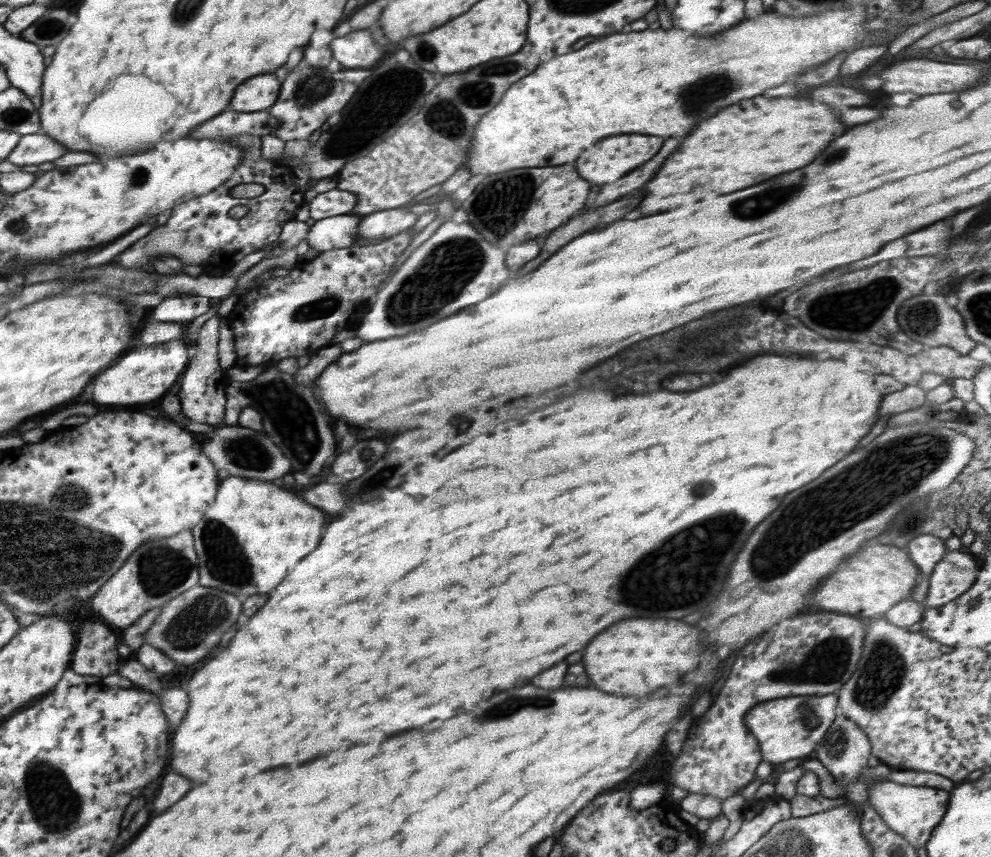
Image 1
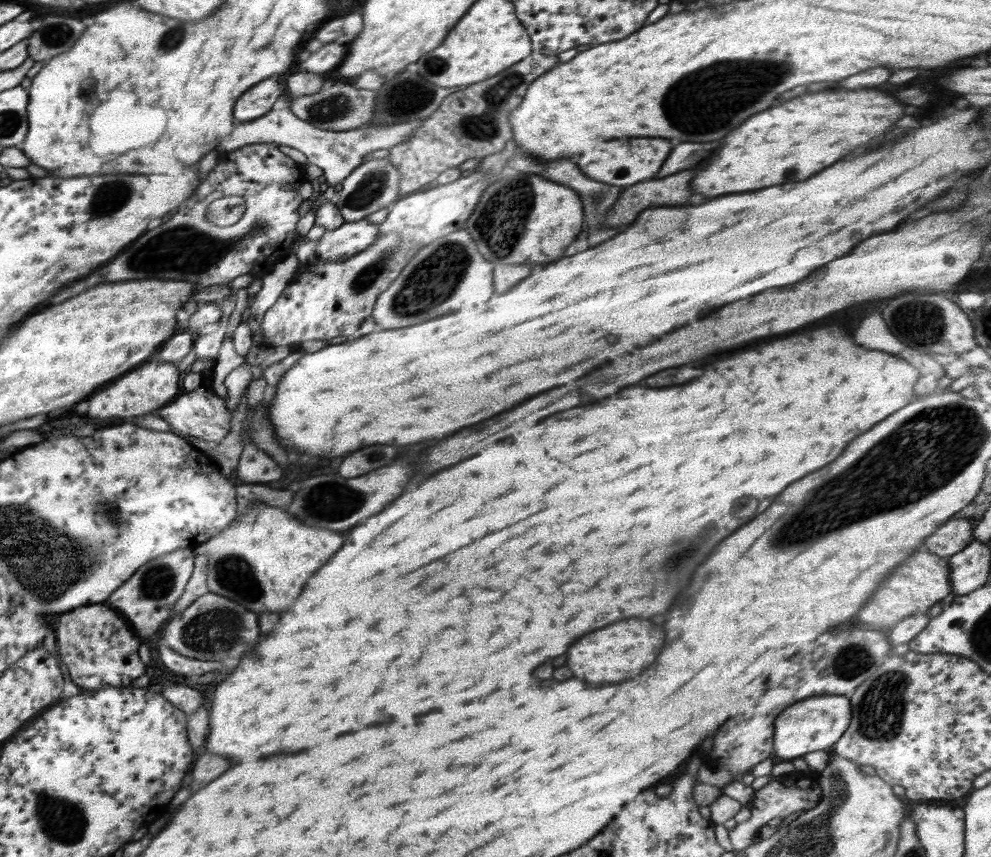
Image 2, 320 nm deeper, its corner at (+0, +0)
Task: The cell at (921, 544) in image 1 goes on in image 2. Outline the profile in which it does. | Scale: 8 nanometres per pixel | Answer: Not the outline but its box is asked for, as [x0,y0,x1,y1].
[922,519,975,557]

